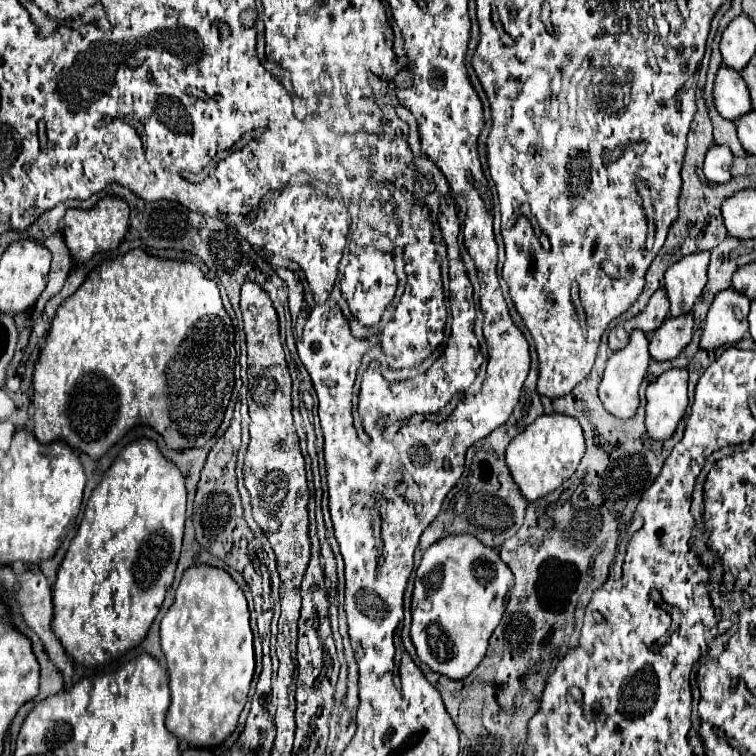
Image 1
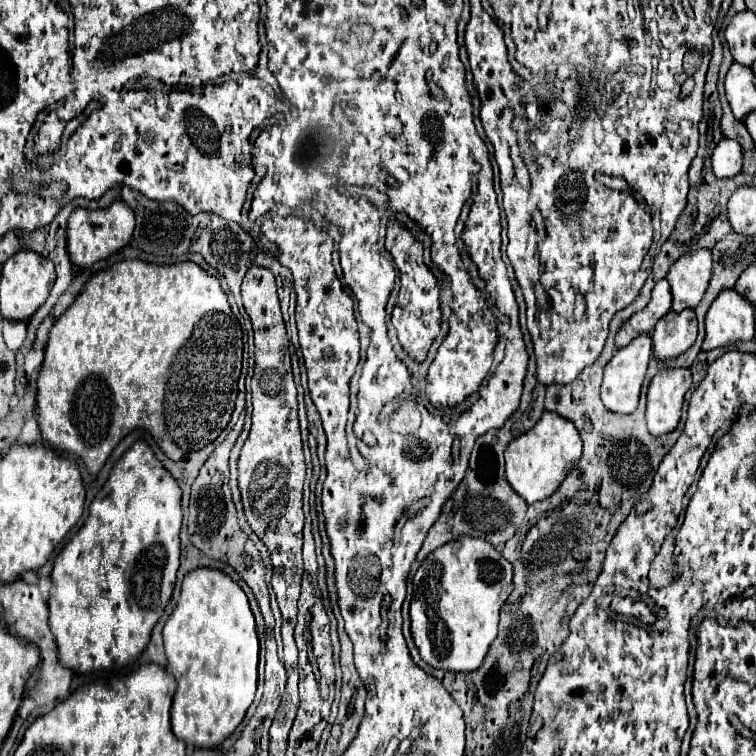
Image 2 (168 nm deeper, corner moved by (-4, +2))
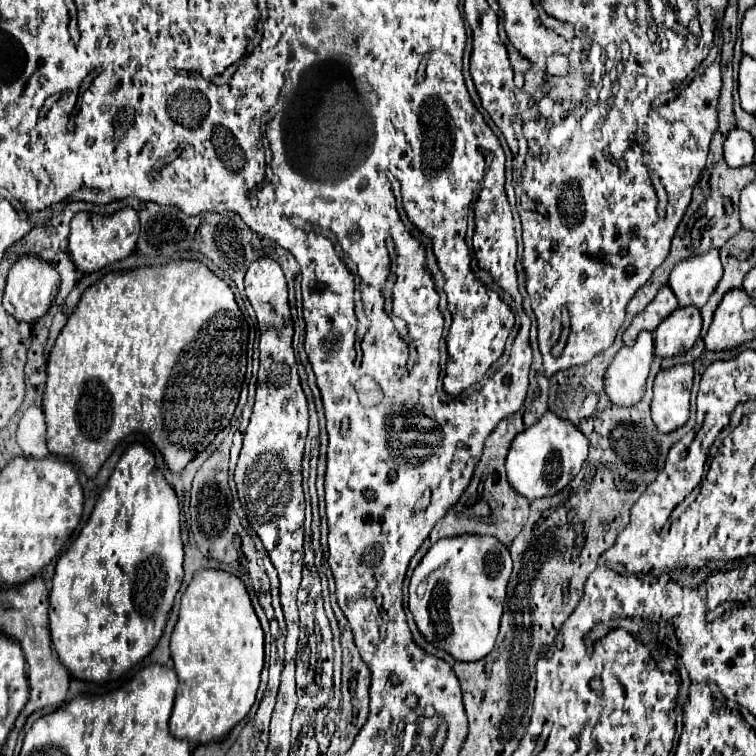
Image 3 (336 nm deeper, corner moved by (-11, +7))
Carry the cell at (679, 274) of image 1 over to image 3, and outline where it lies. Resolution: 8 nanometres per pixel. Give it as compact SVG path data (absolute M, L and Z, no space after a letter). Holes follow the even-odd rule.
M718 250L682 260L670 272L668 286L676 294L680 306L702 308L722 278Z

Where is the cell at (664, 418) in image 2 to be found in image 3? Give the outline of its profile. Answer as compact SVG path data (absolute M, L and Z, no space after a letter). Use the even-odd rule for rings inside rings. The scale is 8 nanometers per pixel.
M692 364L672 366L656 376L652 420L660 432L672 432L686 424L692 376Z

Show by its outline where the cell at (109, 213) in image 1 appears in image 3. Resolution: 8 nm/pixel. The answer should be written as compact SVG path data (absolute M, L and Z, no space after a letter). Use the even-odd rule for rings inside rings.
M122 208L110 216L78 212L70 224L68 252L72 256L72 262L82 274L92 274L104 268L106 264L128 258L136 248L138 234L140 234L140 224L138 224L138 214L134 208Z

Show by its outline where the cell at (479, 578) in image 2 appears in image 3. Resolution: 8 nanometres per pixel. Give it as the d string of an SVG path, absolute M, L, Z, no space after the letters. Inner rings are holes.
M494 536L440 538L410 578L410 612L422 636L456 660L474 662L484 658L498 636L510 572L510 552Z

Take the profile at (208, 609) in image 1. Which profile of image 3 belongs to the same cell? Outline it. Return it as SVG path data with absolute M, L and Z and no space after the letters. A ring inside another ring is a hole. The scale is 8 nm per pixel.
M198 570L182 594L178 622L170 638L170 654L178 674L178 690L170 716L170 732L188 742L206 744L224 738L234 724L246 718L260 686L264 666L264 634L244 582L222 570Z

